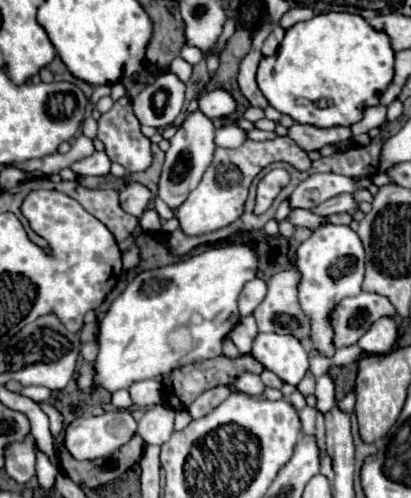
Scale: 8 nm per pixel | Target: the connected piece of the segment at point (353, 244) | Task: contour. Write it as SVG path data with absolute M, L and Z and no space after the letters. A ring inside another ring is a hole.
M325 224L299 244L295 250L295 268L301 274L297 284L299 304L305 316L309 318L311 330L305 338L307 346L317 350L323 356L333 356L337 352L333 344L335 328L331 322L331 312L335 312L337 304L347 296L357 296L361 292L363 274L365 274L365 250L361 238L351 226L343 224Z

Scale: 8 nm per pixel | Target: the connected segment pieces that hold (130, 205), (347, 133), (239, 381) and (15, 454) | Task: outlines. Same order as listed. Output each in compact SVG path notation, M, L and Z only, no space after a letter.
M137 182L127 184L127 186L119 192L121 208L123 208L125 212L137 216L137 218L141 218L141 214L149 208L151 198L153 198L153 194L151 194L143 184L137 184Z
M293 124L289 128L287 134L301 150L305 152L313 152L313 150L321 150L323 146L329 144L339 144L343 140L351 138L351 130L343 128L343 126L335 126L335 128L315 128L309 124Z
M243 372L235 378L233 382L233 390L239 390L239 392L245 392L245 394L251 394L251 396L259 396L263 394L263 382L257 374L251 374L251 372Z
M31 442L9 446L9 450L5 450L5 470L15 482L29 482L35 476L35 446Z

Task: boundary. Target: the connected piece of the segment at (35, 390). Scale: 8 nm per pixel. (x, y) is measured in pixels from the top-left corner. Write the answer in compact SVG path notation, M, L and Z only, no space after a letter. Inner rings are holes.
M25 386L19 394L29 396L29 398L35 400L35 402L45 402L45 400L51 396L51 392L49 392L47 388L43 388L43 386Z

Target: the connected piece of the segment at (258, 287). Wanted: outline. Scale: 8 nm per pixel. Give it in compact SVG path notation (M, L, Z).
M255 278L255 280L251 280L251 282L247 282L247 284L243 286L243 292L241 292L241 296L239 296L239 314L241 314L241 318L253 314L253 310L255 310L255 308L263 302L263 298L265 298L265 290L267 290L267 286L265 286L265 282L259 280L259 278Z

